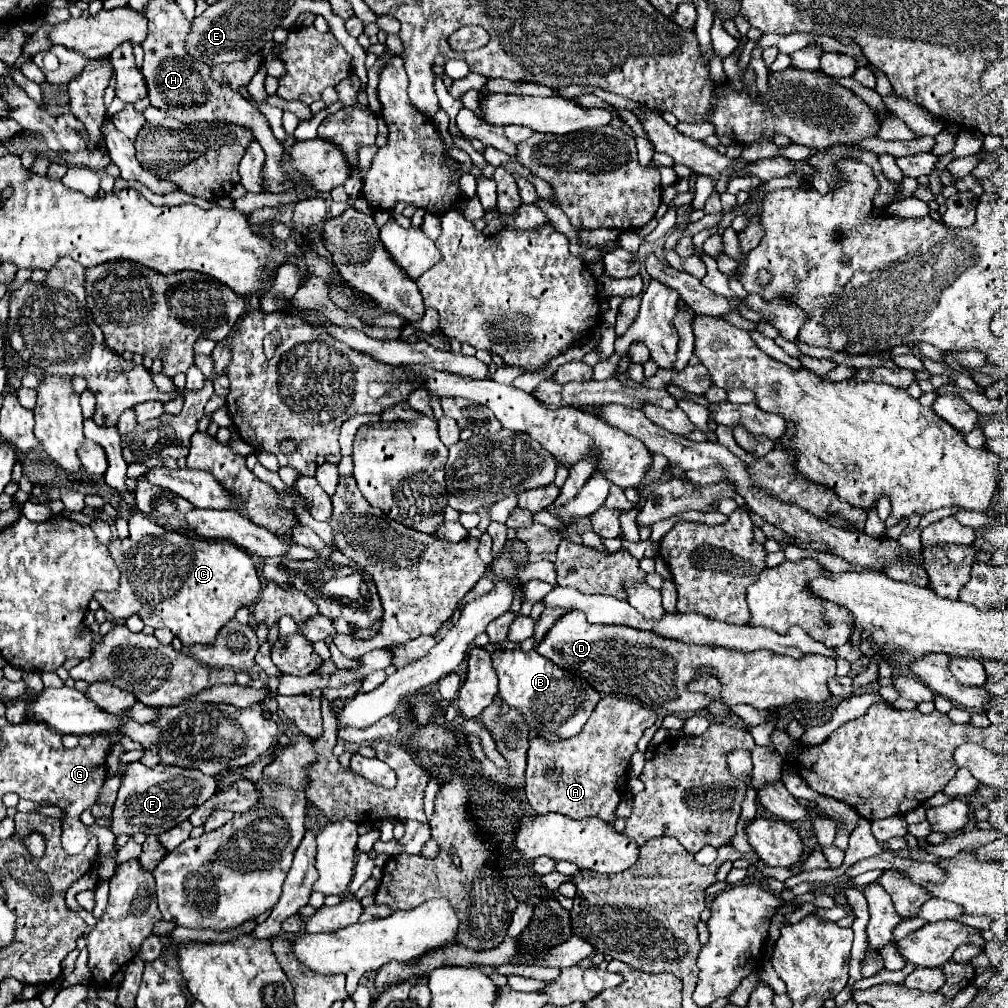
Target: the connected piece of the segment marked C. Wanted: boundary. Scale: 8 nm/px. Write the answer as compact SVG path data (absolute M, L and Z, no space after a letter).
M140 513L130 517L130 535L126 539L112 539L108 551L116 561L116 567L120 567L120 585L112 593L96 593L94 599L114 621L126 621L130 615L140 615L140 619L148 627L170 629L184 647L196 643L214 643L218 631L236 615L236 611L240 607L254 605L260 595L260 579L246 551L242 551L234 543L200 541L178 531L168 531Z

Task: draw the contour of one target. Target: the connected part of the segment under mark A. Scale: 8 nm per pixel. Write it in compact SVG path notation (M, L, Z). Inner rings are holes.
M604 697L594 707L584 729L572 739L548 741L534 737L528 749L526 767L526 797L536 815L550 811L562 813L570 819L598 817L614 825L616 807L626 791L630 757L642 733L656 723L656 713L632 701Z

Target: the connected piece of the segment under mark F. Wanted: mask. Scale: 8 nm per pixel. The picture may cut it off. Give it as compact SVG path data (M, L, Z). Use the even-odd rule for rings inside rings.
M138 761L130 763L124 769L124 781L114 803L110 829L114 835L160 835L186 821L196 807L214 795L216 785L216 777L208 777L200 769L174 765L156 765L148 769Z

